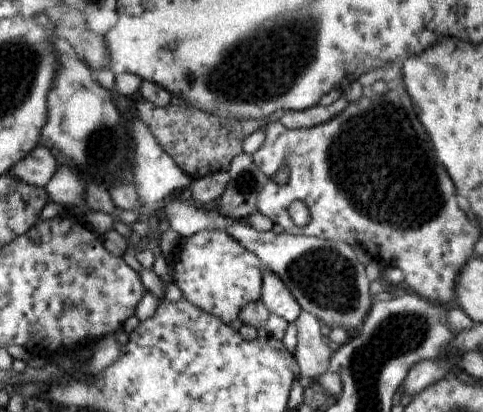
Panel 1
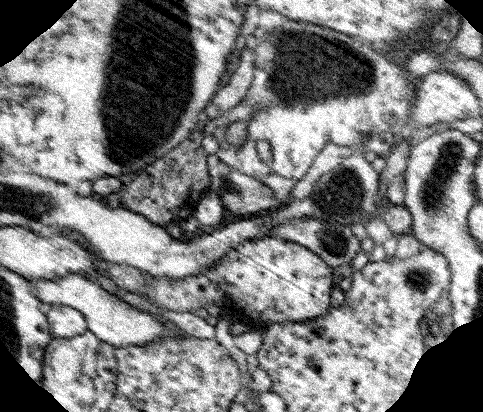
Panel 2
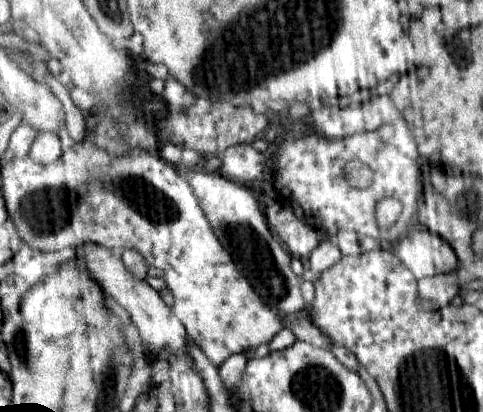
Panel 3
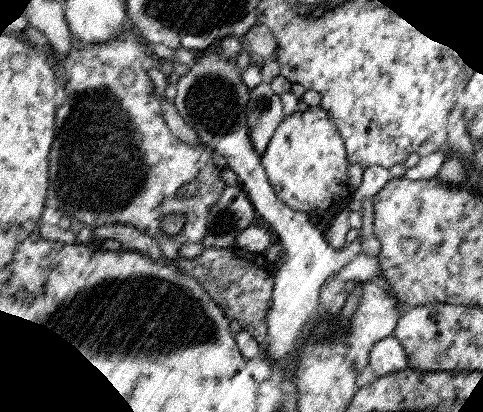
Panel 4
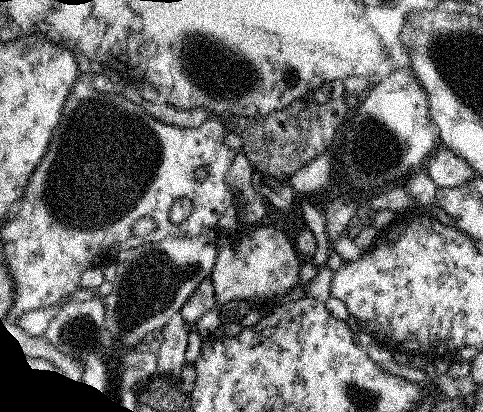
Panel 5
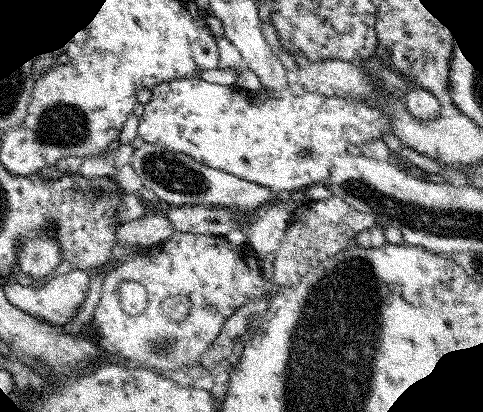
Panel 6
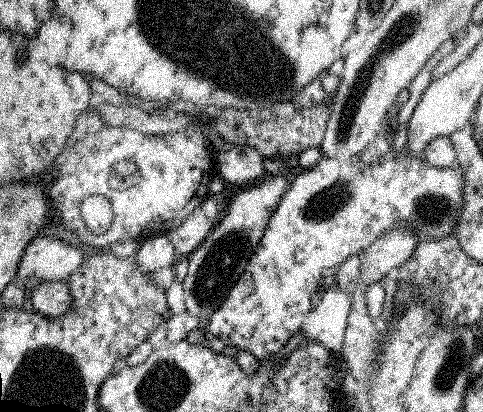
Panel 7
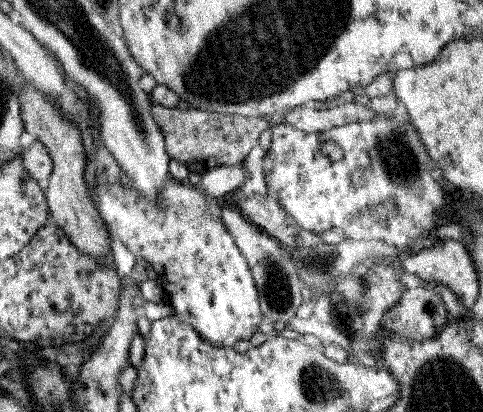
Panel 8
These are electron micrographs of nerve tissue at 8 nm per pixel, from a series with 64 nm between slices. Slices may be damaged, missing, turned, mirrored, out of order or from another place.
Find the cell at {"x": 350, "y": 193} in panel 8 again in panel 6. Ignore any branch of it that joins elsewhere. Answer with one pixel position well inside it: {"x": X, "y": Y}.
{"x": 217, "y": 279}

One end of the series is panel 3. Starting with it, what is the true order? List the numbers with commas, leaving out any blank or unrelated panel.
3, 7, 6, 8, 2, 4, 1, 5

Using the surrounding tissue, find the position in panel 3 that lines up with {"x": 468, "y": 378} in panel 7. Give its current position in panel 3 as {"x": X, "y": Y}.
{"x": 14, "y": 378}

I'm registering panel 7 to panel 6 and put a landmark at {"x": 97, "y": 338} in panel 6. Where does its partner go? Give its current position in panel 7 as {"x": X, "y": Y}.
{"x": 45, "y": 206}

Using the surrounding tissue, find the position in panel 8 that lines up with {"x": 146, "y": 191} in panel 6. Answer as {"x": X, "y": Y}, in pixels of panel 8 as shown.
{"x": 302, "y": 282}

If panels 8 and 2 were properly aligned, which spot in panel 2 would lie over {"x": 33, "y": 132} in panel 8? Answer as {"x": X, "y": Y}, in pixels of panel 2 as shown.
{"x": 42, "y": 302}

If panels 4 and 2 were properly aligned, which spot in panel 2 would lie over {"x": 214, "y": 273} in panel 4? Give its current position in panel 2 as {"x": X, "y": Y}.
{"x": 180, "y": 167}

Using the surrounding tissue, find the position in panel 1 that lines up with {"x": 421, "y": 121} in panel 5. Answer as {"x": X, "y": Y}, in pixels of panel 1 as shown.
{"x": 61, "y": 121}

